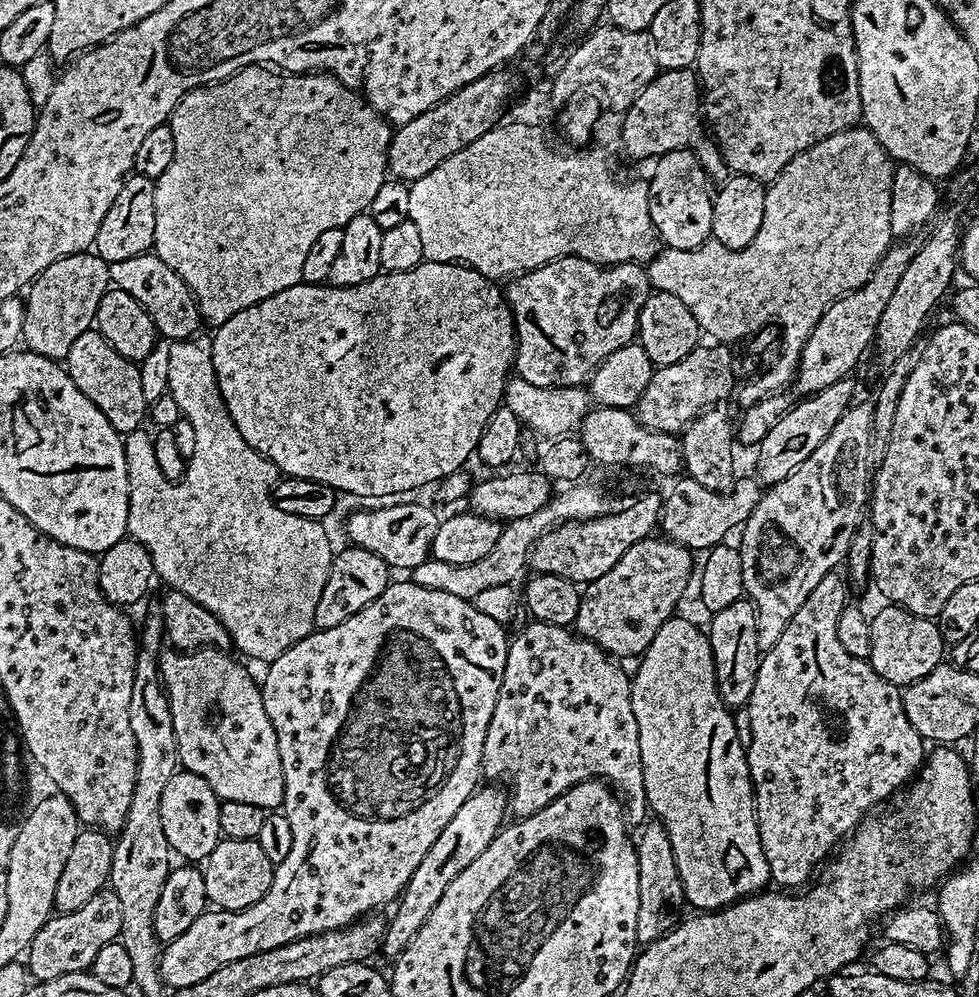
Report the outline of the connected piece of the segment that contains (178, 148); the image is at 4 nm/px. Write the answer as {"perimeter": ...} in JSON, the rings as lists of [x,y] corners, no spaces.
{"perimeter":[[[245,66],[237,68],[231,76],[217,80],[215,84],[194,88],[181,98],[179,106],[172,111],[170,117],[174,134],[174,154],[164,171],[155,177],[156,217],[152,243],[156,256],[167,264],[188,288],[201,321],[209,320],[212,326],[219,326],[222,322],[234,318],[234,314],[301,283],[302,265],[306,262],[306,253],[310,250],[310,246],[314,246],[318,234],[331,228],[340,228],[342,222],[349,216],[361,215],[368,209],[370,202],[374,202],[378,186],[382,186],[390,176],[388,147],[394,128],[367,99],[364,101],[360,94],[359,91],[340,83],[335,76],[319,70],[305,74],[285,74],[268,66]]]}

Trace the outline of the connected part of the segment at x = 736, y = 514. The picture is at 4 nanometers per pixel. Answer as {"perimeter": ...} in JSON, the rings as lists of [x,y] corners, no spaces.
{"perimeter":[[[689,476],[681,477],[682,480],[678,481],[672,488],[672,494],[665,497],[662,506],[660,528],[663,529],[667,539],[673,543],[681,544],[684,547],[698,552],[698,550],[710,550],[718,544],[723,543],[728,537],[727,534],[732,530],[733,532],[745,521],[748,520],[750,514],[753,512],[748,508],[748,500],[740,500],[735,497],[731,492],[720,493],[712,489],[704,488],[702,484],[698,484],[694,479]]]}

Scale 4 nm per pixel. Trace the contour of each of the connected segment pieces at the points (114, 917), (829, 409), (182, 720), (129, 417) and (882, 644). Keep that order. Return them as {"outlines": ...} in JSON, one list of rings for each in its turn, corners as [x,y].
{"outlines":[[[[102,890],[73,912],[56,914],[37,932],[26,952],[26,964],[33,977],[39,981],[52,980],[62,974],[83,972],[91,969],[94,954],[102,950],[111,940],[117,939],[124,931],[122,902],[111,890]]],[[[847,377],[834,382],[822,391],[801,399],[800,404],[773,421],[771,430],[756,446],[756,451],[758,451],[756,470],[759,474],[757,477],[765,487],[772,487],[788,477],[829,436],[853,401],[854,384],[852,381],[851,377]]],[[[209,646],[191,654],[184,650],[168,650],[160,657],[160,678],[172,711],[176,755],[187,771],[206,778],[221,800],[254,802],[254,806],[265,810],[279,809],[284,802],[284,775],[274,726],[266,714],[264,693],[238,661],[222,652]]],[[[80,330],[73,335],[72,345],[66,357],[66,371],[68,377],[106,414],[110,426],[114,426],[117,432],[127,434],[135,432],[146,420],[146,405],[142,396],[144,387],[139,381],[139,367],[133,361],[127,360],[102,334],[95,330]]],[[[889,603],[884,607],[888,608],[880,608],[876,613],[871,613],[868,621],[870,646],[866,659],[883,680],[893,686],[904,686],[930,674],[930,670],[942,663],[942,629],[935,619],[919,617],[918,614],[907,612],[898,604]]]]}

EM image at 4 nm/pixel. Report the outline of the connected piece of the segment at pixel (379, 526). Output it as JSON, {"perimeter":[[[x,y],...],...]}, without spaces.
{"perimeter":[[[392,504],[389,508],[376,508],[373,512],[353,511],[346,521],[348,536],[357,548],[366,548],[388,563],[389,569],[411,570],[430,558],[434,534],[441,517],[428,508],[416,504]]]}

